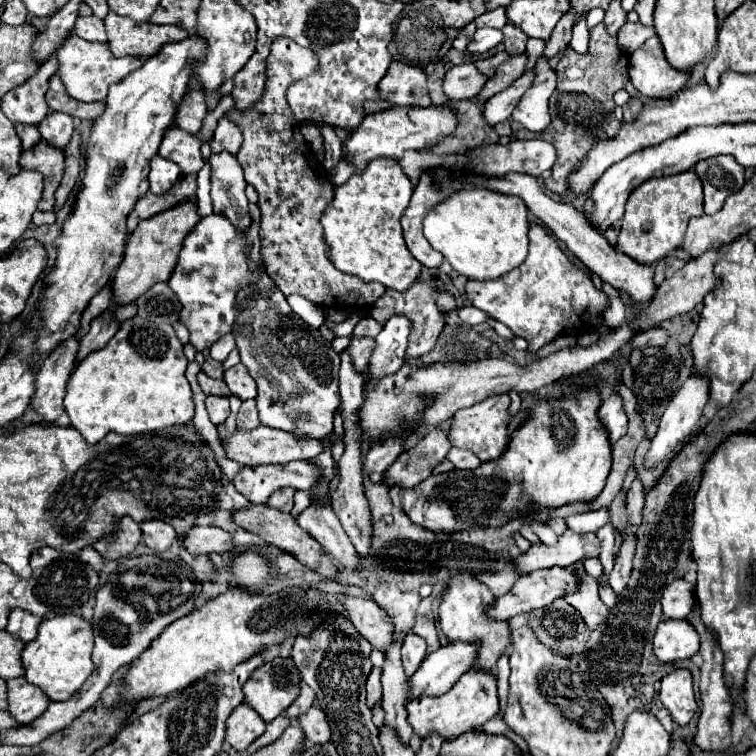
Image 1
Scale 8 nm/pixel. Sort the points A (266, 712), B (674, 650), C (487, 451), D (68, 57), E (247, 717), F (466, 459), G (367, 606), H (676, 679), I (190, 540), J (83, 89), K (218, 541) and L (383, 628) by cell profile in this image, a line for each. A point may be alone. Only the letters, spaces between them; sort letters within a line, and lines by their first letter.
A
B
C
D J
E
F
G L
H
I K

